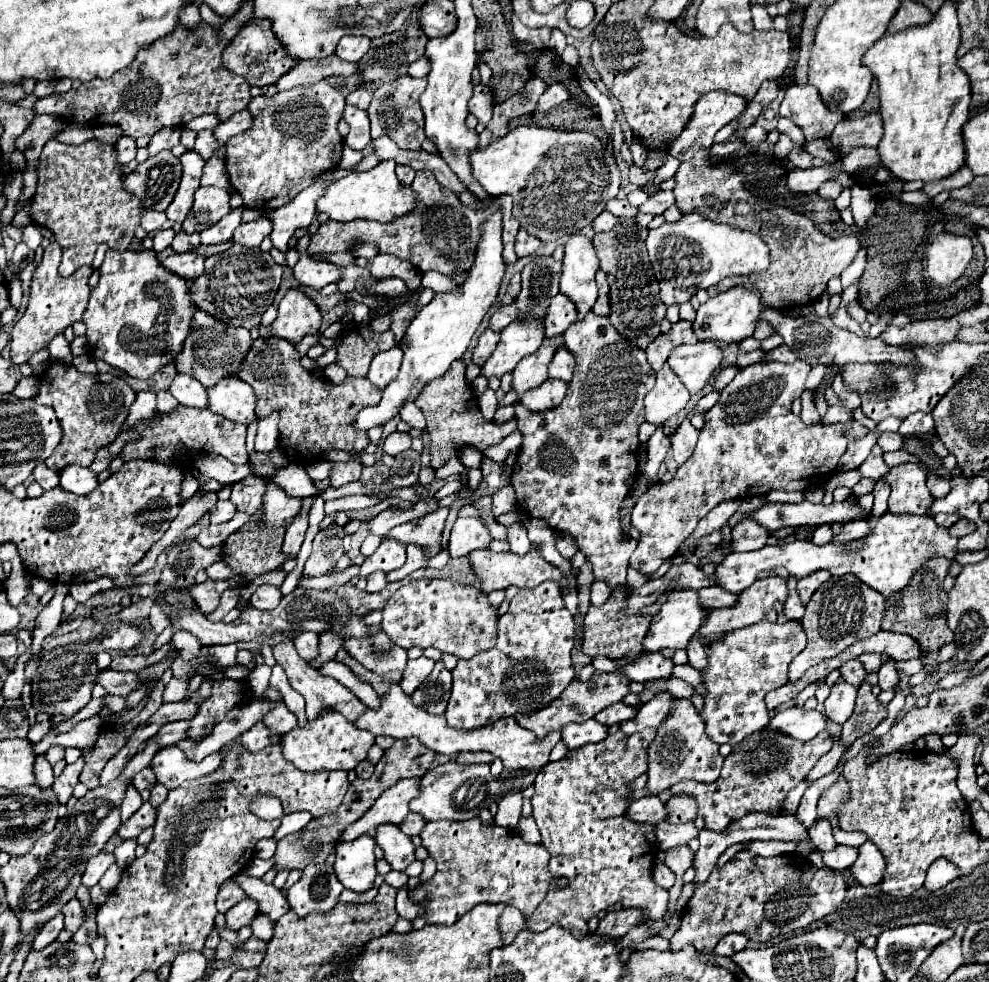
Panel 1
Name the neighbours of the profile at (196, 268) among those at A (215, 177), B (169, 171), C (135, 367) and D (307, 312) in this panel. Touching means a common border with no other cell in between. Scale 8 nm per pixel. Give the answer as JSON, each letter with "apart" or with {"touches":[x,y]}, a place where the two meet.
{"A":"apart","B":"apart","C":{"touches":[172,271]},"D":"apart"}

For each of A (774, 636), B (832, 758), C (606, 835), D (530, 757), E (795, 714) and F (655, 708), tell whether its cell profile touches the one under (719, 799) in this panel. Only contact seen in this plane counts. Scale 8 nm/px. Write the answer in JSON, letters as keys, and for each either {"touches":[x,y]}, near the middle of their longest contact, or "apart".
{"A":{"touches":[748,735]},"B":{"touches":[819,759]},"C":"apart","D":"apart","E":{"touches":[793,737]},"F":"apart"}

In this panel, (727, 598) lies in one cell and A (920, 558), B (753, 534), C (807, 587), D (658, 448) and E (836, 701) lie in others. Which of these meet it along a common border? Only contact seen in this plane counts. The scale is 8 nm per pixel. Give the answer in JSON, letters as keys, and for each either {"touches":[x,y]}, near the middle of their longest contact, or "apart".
{"A":{"touches":[726,590]},"B":"apart","C":"apart","D":"apart","E":"apart"}

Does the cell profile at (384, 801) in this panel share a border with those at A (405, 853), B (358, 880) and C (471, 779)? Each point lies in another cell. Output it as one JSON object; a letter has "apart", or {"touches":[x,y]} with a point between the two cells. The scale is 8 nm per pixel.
{"A":{"touches":[384,823]},"B":{"touches":[357,837]},"C":{"touches":[416,796]}}

